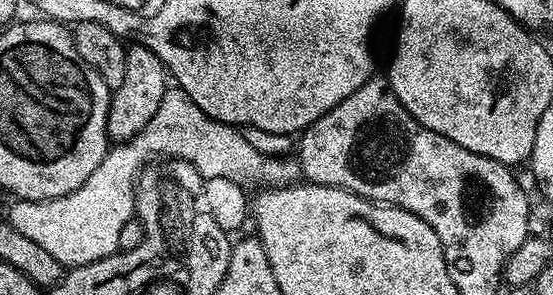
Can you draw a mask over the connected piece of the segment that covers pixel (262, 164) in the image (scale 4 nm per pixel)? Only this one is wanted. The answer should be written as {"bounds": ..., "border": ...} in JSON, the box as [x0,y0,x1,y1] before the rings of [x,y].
{"bounds":[70,88,300,262],"border":[[[180,88],[167,89],[163,102],[156,114],[148,120],[147,126],[133,138],[111,145],[106,151],[105,160],[96,168],[96,172],[92,172],[92,176],[88,176],[88,180],[84,180],[84,184],[80,184],[80,188],[76,188],[76,192],[70,194],[70,258],[91,258],[95,262],[110,254],[119,253],[120,228],[124,228],[124,224],[128,224],[128,220],[136,214],[134,184],[138,172],[151,160],[158,160],[163,156],[183,158],[185,162],[198,167],[203,176],[224,176],[250,188],[293,186],[299,181],[300,166],[293,157],[269,158],[268,155],[261,154],[242,134],[245,133],[239,127],[229,126],[227,122],[218,122],[208,117]]]}

